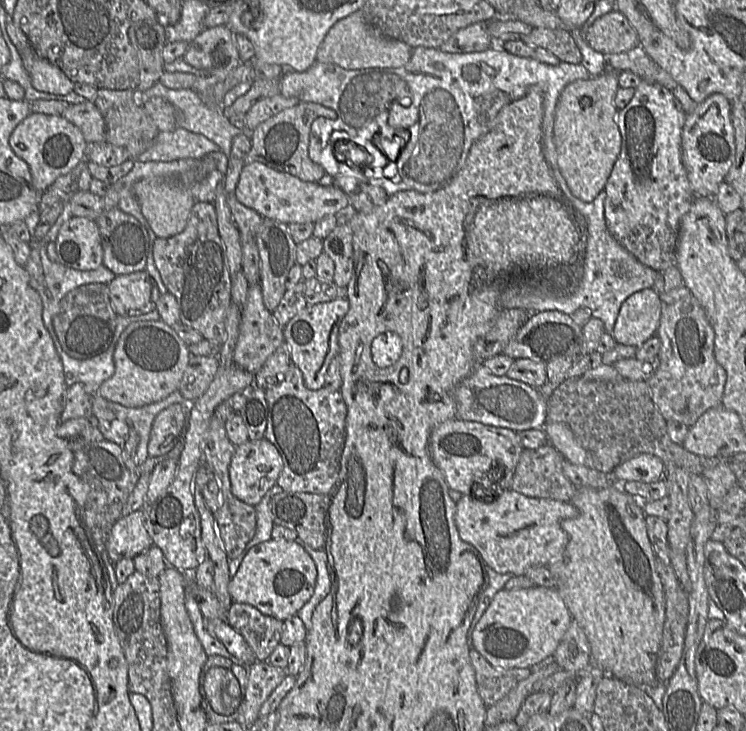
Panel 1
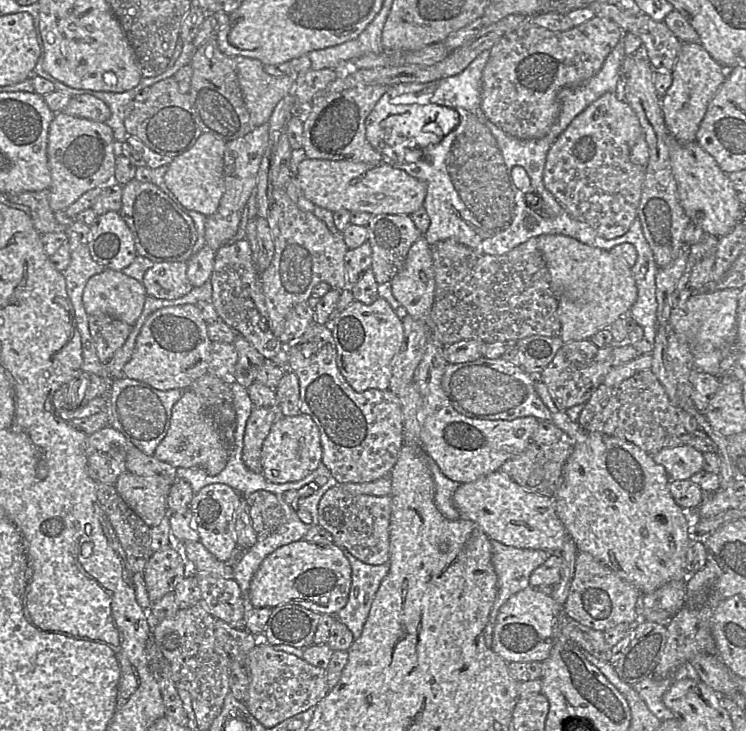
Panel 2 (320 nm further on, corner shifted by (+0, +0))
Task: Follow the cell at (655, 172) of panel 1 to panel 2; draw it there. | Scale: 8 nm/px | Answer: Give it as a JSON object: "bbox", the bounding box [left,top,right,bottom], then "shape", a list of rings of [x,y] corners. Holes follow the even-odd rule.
{"bbox":[661,43,728,144],"shape":[[[684,43],[672,69],[673,81],[661,97],[661,107],[666,128],[671,136],[683,144],[695,141],[697,131],[707,107],[725,81],[728,70],[717,63],[700,43]]]}

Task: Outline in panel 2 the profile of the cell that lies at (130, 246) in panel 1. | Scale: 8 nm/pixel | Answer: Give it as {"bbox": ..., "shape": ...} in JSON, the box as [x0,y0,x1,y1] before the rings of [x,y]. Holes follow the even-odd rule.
{"bbox":[119,179,197,263],"shape":[[[132,179],[123,186],[119,214],[133,234],[138,256],[145,257],[154,263],[187,262],[191,258],[197,232],[189,211],[193,212],[183,207],[174,196],[168,197],[150,181],[140,182]]]}

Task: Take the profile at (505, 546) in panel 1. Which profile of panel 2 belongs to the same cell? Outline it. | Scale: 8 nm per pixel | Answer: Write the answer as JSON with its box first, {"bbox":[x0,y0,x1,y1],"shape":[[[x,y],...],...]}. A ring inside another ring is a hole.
{"bbox":[453,471,572,554],"shape":[[[500,471],[461,484],[453,494],[453,503],[462,518],[478,524],[489,539],[507,546],[560,554],[572,540],[556,513],[554,497],[528,491]]]}

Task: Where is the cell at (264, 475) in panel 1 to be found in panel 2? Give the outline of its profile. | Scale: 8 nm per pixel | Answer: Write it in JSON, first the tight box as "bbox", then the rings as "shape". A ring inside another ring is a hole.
{"bbox":[261,415,322,483],"shape":[[[308,415],[280,416],[265,439],[261,452],[261,472],[273,483],[296,482],[322,464],[320,432]]]}

